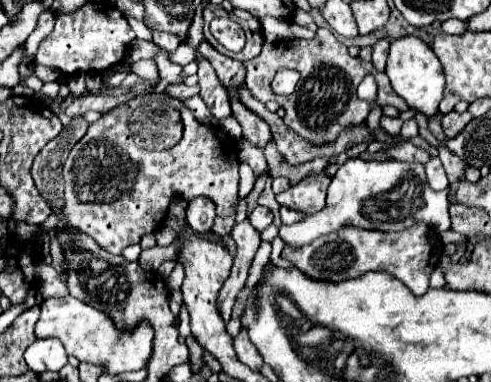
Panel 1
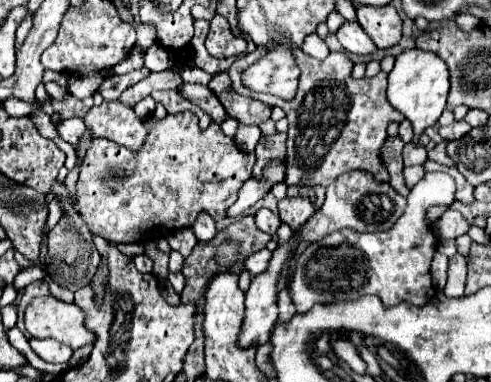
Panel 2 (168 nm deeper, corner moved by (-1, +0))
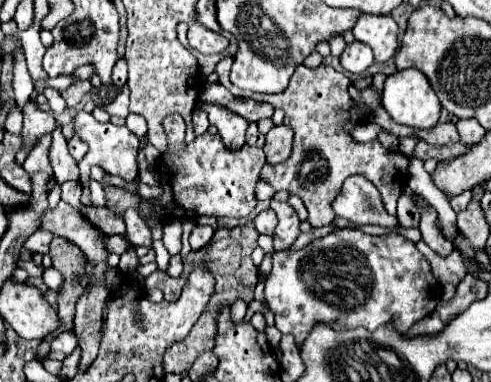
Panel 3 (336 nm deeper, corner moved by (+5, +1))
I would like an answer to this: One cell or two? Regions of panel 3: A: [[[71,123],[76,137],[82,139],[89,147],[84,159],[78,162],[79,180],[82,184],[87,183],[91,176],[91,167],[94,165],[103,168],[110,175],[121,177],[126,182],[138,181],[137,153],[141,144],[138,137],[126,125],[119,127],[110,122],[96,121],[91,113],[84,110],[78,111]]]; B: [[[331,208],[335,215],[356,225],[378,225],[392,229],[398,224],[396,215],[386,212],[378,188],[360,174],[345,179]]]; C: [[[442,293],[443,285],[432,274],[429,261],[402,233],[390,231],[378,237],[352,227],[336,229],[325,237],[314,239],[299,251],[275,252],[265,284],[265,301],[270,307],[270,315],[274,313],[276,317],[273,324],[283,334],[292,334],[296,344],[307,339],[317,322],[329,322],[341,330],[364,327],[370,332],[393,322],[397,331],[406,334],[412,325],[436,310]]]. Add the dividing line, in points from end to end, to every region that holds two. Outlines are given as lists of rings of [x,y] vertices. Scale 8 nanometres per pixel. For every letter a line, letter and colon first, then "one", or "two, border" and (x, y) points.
A: one
B: one
C: one

